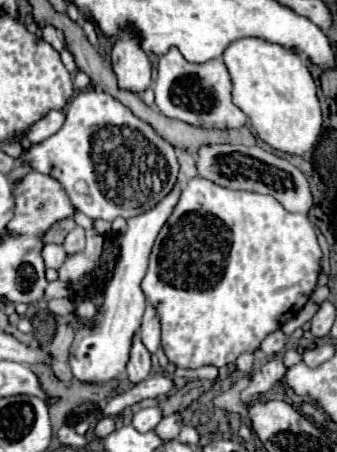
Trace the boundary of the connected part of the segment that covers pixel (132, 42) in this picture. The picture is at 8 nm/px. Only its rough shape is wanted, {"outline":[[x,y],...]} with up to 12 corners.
{"outline":[[126,27],[112,49],[122,89],[150,87],[150,59],[140,37]]}

